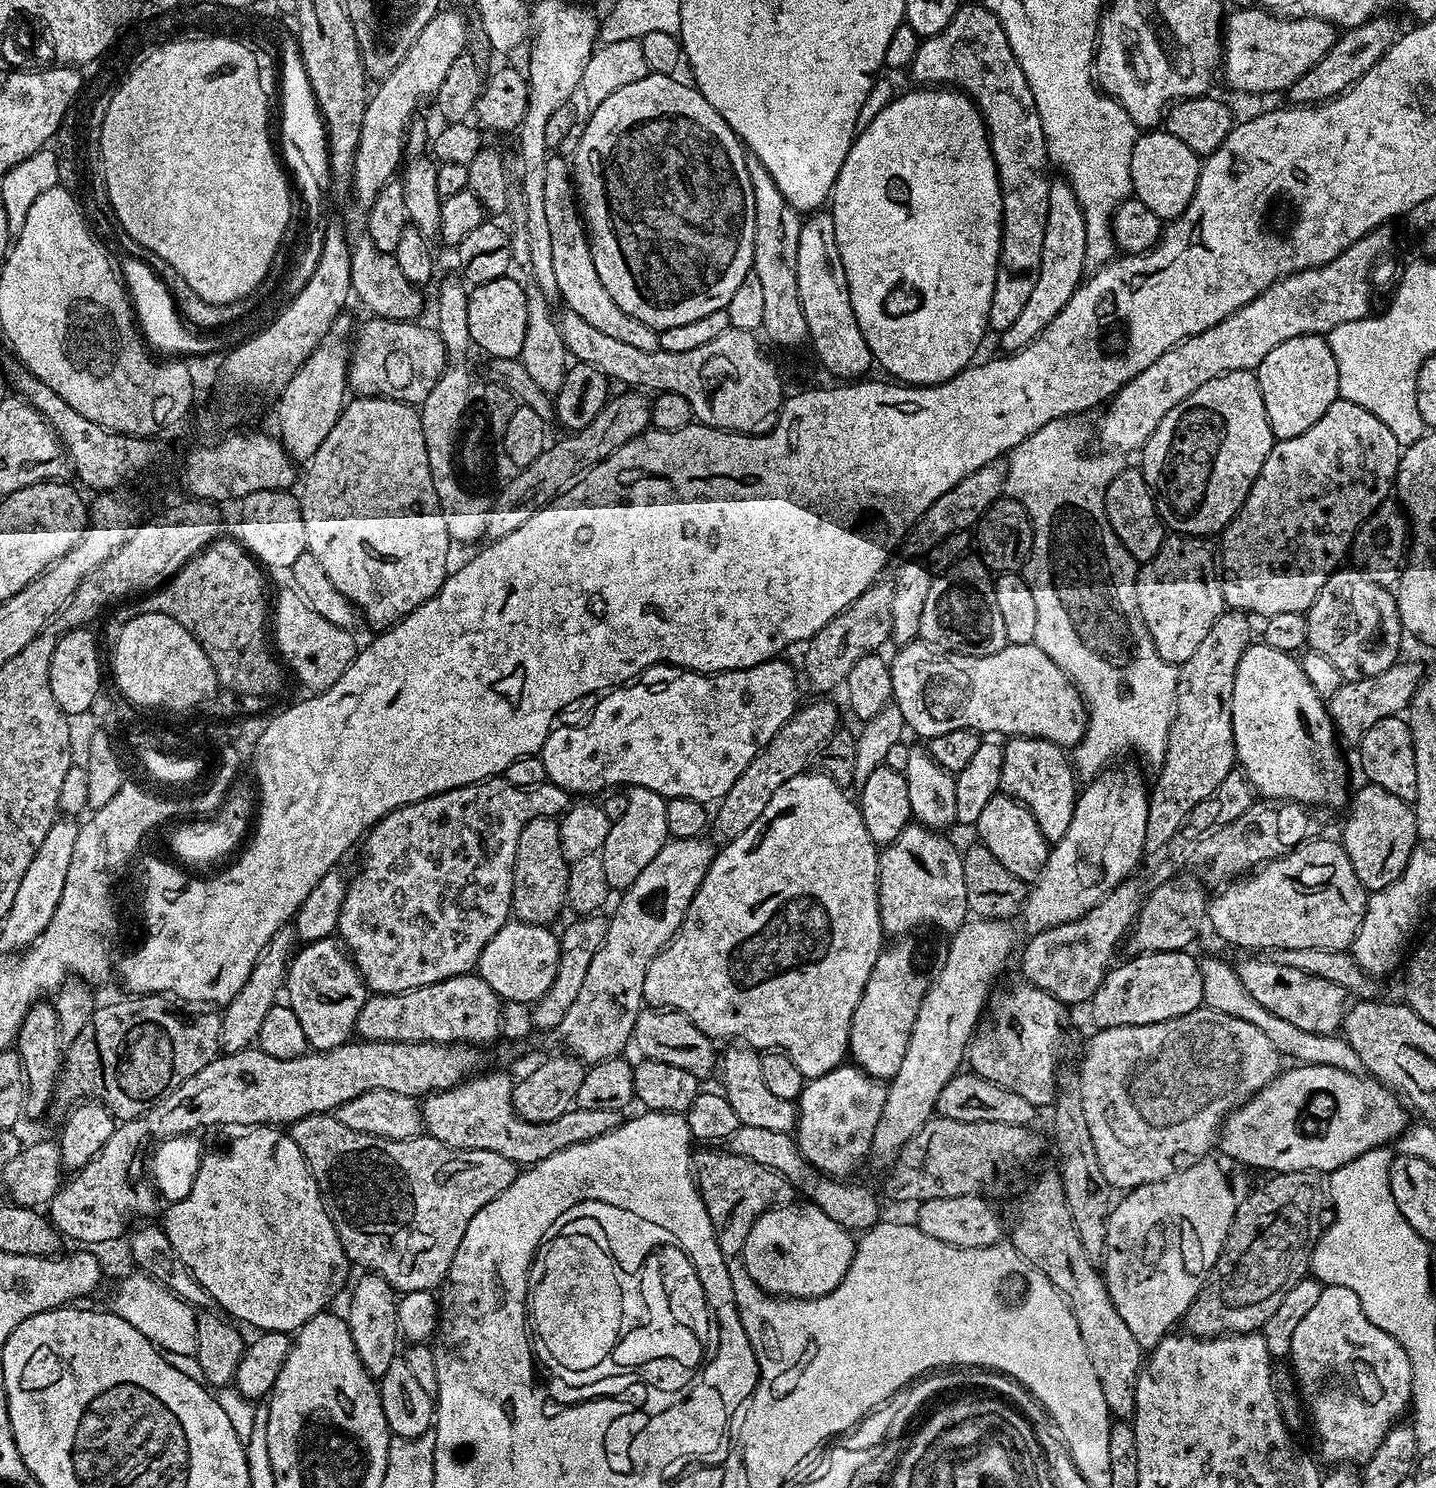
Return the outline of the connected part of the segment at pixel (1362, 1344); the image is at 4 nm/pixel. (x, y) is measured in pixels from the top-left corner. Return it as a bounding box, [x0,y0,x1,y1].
[1290,1284,1412,1466]

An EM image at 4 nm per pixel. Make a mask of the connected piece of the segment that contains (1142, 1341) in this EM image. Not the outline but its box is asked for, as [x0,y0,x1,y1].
[1102,1158,1238,1350]

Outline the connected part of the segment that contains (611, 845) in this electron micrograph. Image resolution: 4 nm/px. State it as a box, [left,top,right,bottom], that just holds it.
[598,788,669,890]

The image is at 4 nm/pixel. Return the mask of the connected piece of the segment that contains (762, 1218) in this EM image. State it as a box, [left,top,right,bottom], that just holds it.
[742,1204,856,1301]

